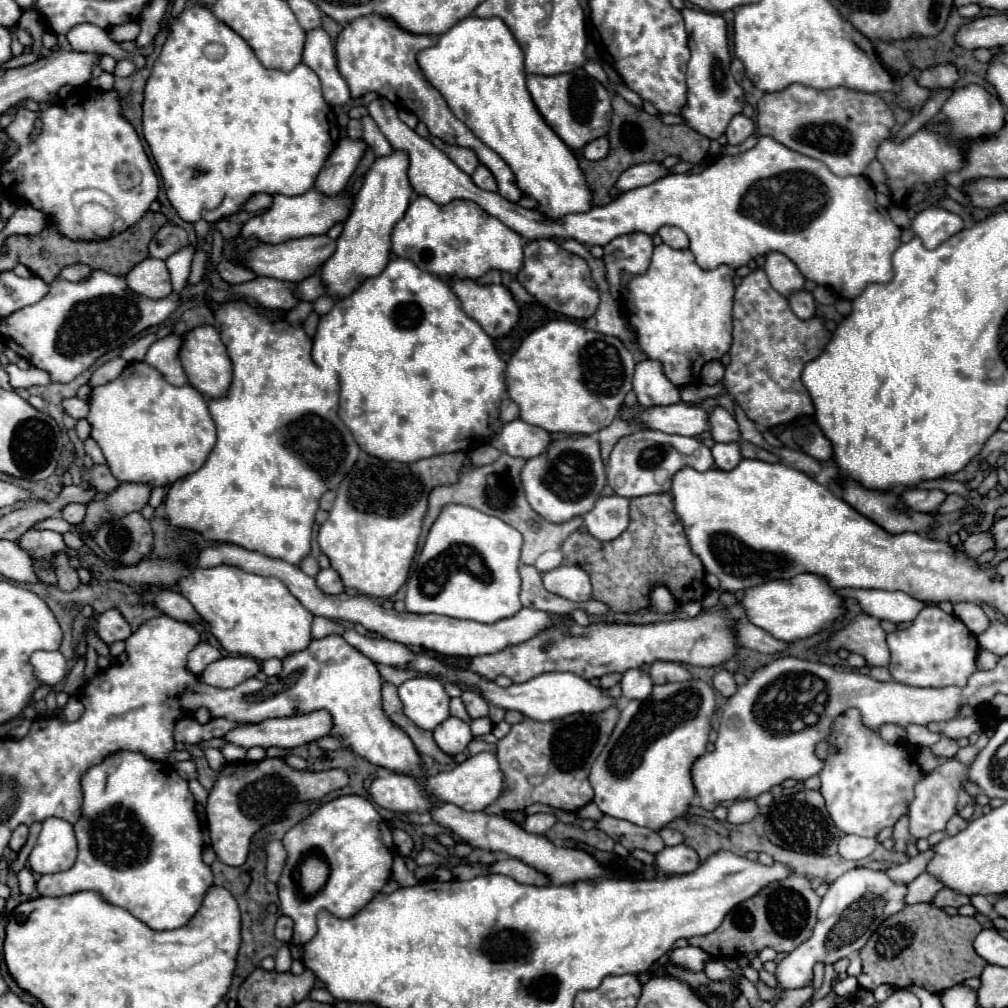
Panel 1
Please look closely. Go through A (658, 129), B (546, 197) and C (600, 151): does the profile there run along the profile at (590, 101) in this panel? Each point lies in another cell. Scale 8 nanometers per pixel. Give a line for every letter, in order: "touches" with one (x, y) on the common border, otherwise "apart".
A: touches (611, 114)
B: touches (544, 118)
C: touches (592, 140)

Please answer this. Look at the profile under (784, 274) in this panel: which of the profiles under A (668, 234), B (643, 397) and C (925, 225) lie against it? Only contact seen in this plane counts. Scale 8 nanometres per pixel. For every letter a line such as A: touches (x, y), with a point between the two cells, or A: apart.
A: apart
B: apart
C: apart

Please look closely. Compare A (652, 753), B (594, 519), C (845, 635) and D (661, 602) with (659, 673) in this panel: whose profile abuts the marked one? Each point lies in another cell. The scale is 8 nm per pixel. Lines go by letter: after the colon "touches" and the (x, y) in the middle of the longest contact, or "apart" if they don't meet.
A: touches (673, 682)
B: apart
C: apart
D: apart

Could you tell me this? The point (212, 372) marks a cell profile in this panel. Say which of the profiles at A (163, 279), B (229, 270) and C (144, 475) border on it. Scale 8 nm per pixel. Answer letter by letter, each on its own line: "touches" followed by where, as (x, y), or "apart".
A: apart
B: apart
C: touches (197, 390)

